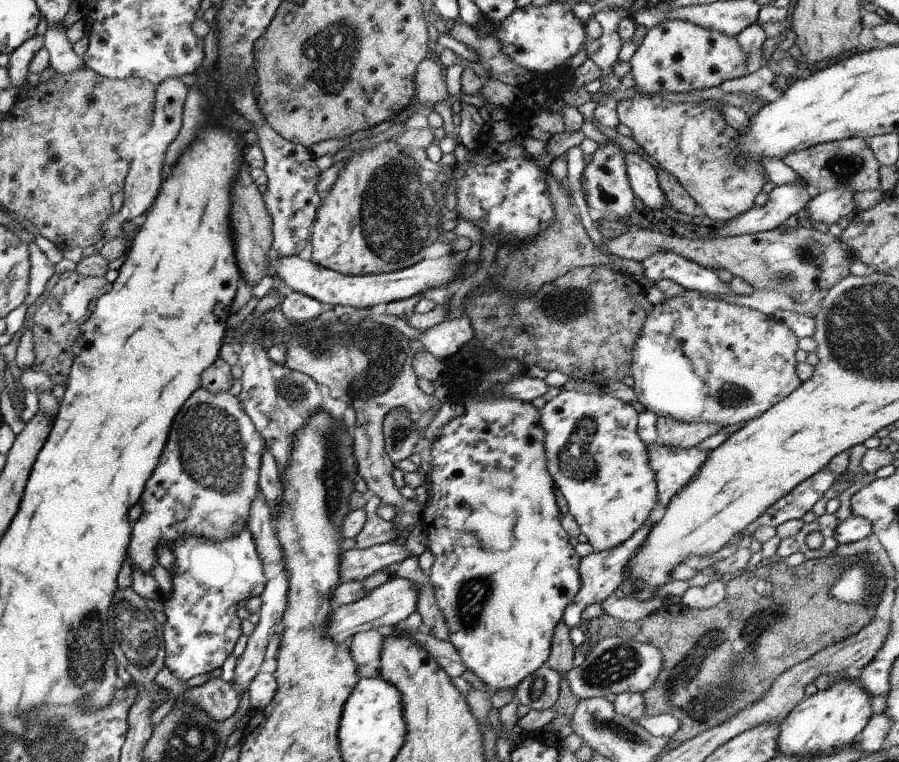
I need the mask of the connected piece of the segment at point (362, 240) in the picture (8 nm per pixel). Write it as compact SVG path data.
M390 139L358 149L356 154L343 159L345 164L329 190L321 195L321 202L314 212L309 239L311 262L342 275L365 275L395 272L423 260L425 236L429 238L431 224L436 220L443 222L444 218L436 210L428 183L418 181L417 169L401 150L403 148Z

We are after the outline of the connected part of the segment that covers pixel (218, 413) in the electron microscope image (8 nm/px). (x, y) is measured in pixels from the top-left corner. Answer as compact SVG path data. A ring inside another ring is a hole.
M200 387L173 418L167 444L157 467L145 482L138 504L142 512L131 522L126 561L151 575L155 546L171 548L176 539L197 535L219 541L235 535L246 524L251 500L258 490L258 465L264 441L242 410L237 397L211 393Z

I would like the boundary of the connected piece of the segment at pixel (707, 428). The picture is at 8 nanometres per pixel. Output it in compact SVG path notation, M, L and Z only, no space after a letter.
M656 416L657 442L671 448L695 447L705 438L716 434L722 427L725 426L720 423L685 423Z

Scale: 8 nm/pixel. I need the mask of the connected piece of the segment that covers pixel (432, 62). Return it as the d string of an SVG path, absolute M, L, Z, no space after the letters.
M433 55L419 62L414 72L415 99L433 104L447 98L444 70Z

